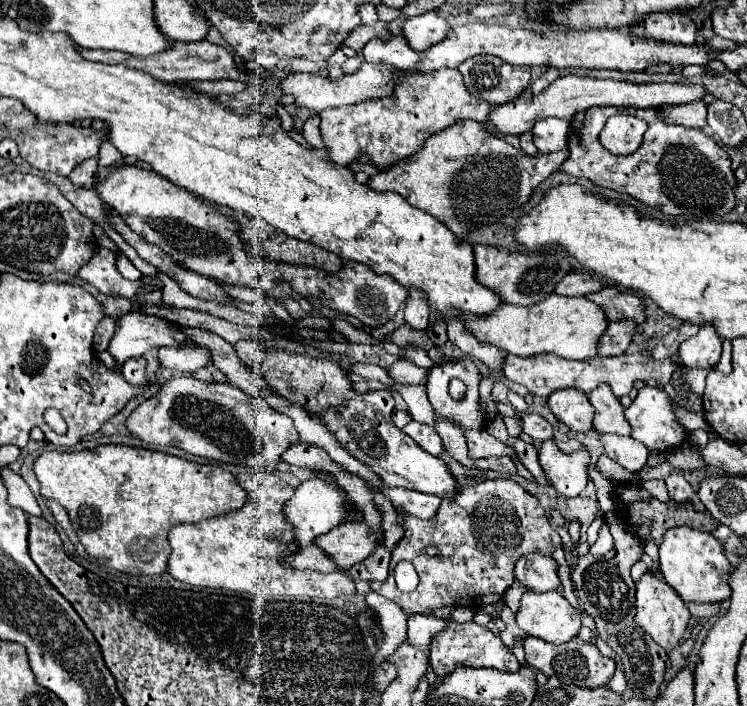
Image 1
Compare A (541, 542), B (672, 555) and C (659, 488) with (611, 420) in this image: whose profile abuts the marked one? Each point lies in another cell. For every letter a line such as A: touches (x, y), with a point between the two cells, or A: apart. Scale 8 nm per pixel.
A: apart
B: apart
C: apart

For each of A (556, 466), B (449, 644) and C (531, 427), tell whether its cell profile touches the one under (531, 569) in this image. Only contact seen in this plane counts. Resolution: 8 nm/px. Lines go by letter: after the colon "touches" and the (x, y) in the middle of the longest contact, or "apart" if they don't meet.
A: apart
B: apart
C: apart

